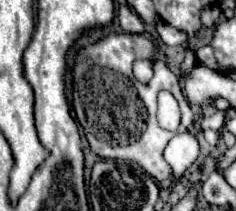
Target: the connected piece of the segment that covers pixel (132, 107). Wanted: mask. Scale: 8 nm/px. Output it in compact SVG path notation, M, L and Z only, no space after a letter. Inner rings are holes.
M108 33L100 41L86 45L72 65L72 107L76 121L84 129L90 149L108 159L126 159L140 165L156 181L164 181L172 175L170 165L162 157L162 151L172 139L172 133L160 129L156 121L156 93L160 89L170 91L182 111L182 131L194 125L194 113L186 101L176 75L158 57L154 43L140 33ZM138 59L150 59L154 75L148 83L140 83L132 73L132 63Z

